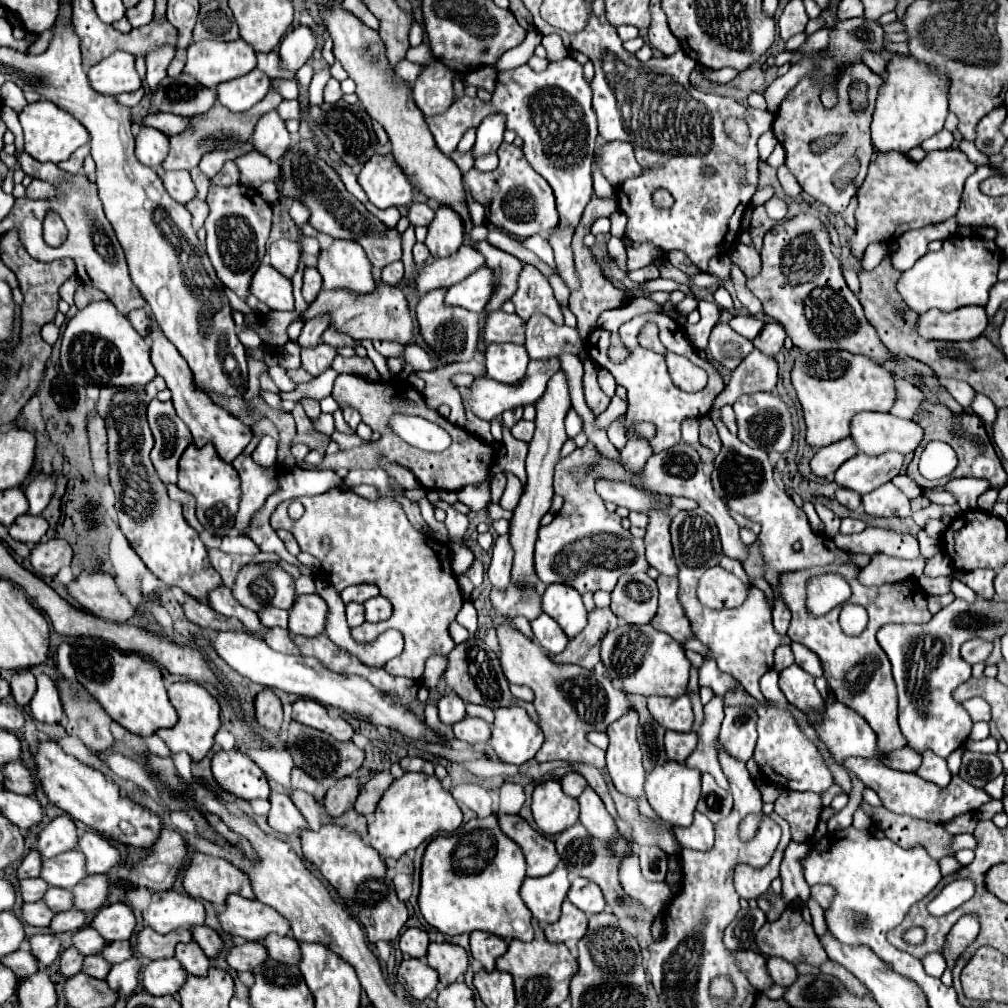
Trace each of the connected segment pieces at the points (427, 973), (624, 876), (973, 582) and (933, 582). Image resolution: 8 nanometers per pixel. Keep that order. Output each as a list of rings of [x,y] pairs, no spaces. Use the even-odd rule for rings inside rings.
[[[404,959],[398,967],[398,981],[414,999],[426,999],[438,985],[438,973],[424,959]]]
[[[630,853],[624,861],[622,861],[622,867],[620,867],[620,883],[624,887],[624,891],[640,901],[654,917],[660,915],[666,905],[668,905],[668,899],[670,899],[670,889],[666,885],[666,881],[660,881],[660,883],[652,883],[652,881],[646,881],[640,873],[640,865],[638,865],[638,855]]]
[[[974,569],[972,573],[960,573],[958,581],[968,585],[978,597],[982,599],[992,599],[994,597],[994,575],[996,571],[992,569]]]
[[[922,575],[922,577],[918,579],[918,585],[920,585],[922,591],[928,593],[928,595],[948,593],[948,591],[950,591],[950,583],[952,583],[950,577],[936,577],[936,579],[930,579],[930,577]]]

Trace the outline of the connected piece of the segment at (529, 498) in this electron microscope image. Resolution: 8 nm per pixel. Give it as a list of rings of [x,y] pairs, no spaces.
[[[556,373],[550,383],[546,393],[538,399],[536,403],[536,433],[534,439],[530,441],[530,451],[526,457],[526,473],[528,473],[528,481],[524,485],[524,493],[520,497],[520,503],[514,511],[512,517],[512,537],[510,543],[514,547],[514,565],[512,565],[512,581],[522,583],[522,585],[534,585],[538,581],[536,573],[534,573],[534,543],[538,537],[538,527],[540,527],[540,519],[544,517],[544,513],[548,513],[550,503],[552,503],[552,477],[554,477],[554,467],[560,461],[560,449],[564,445],[564,441],[568,439],[566,431],[564,431],[564,417],[570,409],[570,395],[568,395],[568,383],[564,373]]]

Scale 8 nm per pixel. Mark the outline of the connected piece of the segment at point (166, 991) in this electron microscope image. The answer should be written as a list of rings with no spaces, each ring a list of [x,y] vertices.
[[[176,957],[152,961],[142,971],[142,983],[152,995],[176,995],[178,989],[186,983],[186,977],[188,973],[176,961]]]

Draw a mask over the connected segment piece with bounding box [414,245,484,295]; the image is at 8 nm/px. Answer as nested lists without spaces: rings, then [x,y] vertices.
[[[462,245],[454,255],[434,259],[430,265],[424,265],[414,279],[416,291],[418,295],[426,295],[434,289],[450,289],[482,265],[484,257],[474,247]]]

